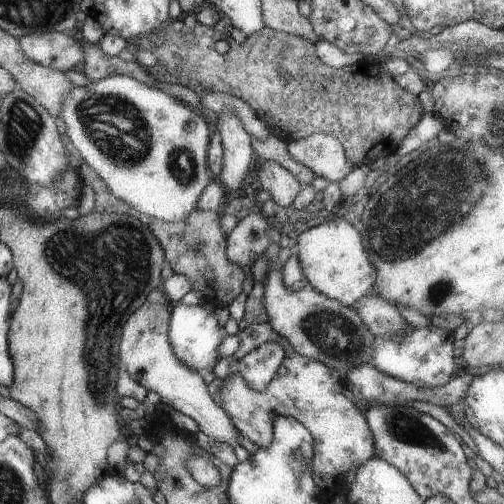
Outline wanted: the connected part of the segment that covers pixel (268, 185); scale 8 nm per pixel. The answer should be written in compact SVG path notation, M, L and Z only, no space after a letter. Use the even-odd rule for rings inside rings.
M265 161L258 175L264 190L282 207L292 205L302 188L289 170L274 161Z

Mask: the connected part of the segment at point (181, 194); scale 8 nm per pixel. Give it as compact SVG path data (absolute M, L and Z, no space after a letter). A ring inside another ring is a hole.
M112 75L99 81L90 81L83 87L74 87L65 95L61 110L61 118L67 125L69 146L76 154L79 155L80 161L90 165L96 171L96 174L105 182L116 198L124 201L127 205L138 209L140 212L154 217L164 222L174 222L185 219L194 209L201 192L210 181L215 180L207 163L207 152L209 149L209 140L213 127L207 118L194 107L187 105L185 102L175 99L173 96L166 94L156 87L148 86L146 83L138 82L133 78L124 75Z

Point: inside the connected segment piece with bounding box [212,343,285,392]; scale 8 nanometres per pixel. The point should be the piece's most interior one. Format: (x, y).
(258, 367)

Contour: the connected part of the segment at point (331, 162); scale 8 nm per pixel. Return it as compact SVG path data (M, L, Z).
M314 133L289 141L286 153L300 164L310 168L315 176L338 183L351 170L344 147L334 135Z

